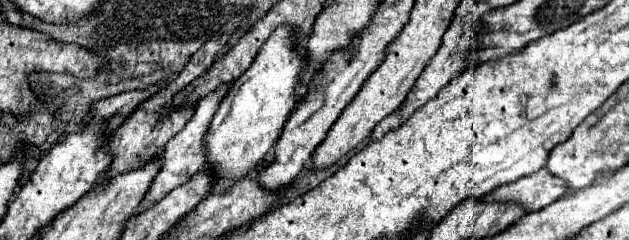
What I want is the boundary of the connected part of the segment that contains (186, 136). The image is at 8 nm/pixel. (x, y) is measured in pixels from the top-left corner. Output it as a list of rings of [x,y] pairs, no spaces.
[[[233,83],[225,85],[221,91],[215,91],[213,95],[207,95],[205,99],[201,99],[201,103],[197,103],[195,113],[189,119],[189,123],[185,125],[185,129],[181,133],[177,133],[169,141],[169,147],[165,147],[165,155],[163,155],[163,161],[161,161],[161,169],[155,175],[149,191],[145,193],[139,209],[137,209],[137,213],[145,213],[149,207],[153,207],[155,203],[159,203],[169,191],[173,191],[175,187],[187,183],[197,171],[201,171],[201,167],[203,167],[203,163],[201,163],[201,135],[205,135],[205,127],[209,127],[209,119],[213,119],[213,111],[217,111],[217,103],[221,103],[221,95],[225,95],[225,91],[229,91],[231,85]]]

